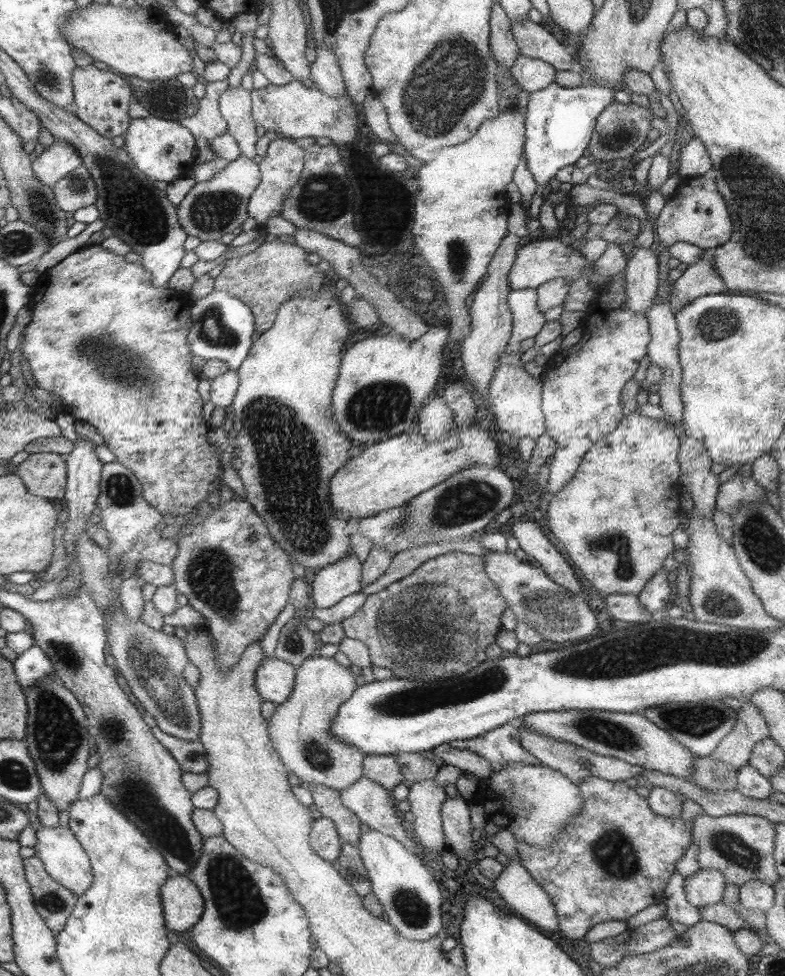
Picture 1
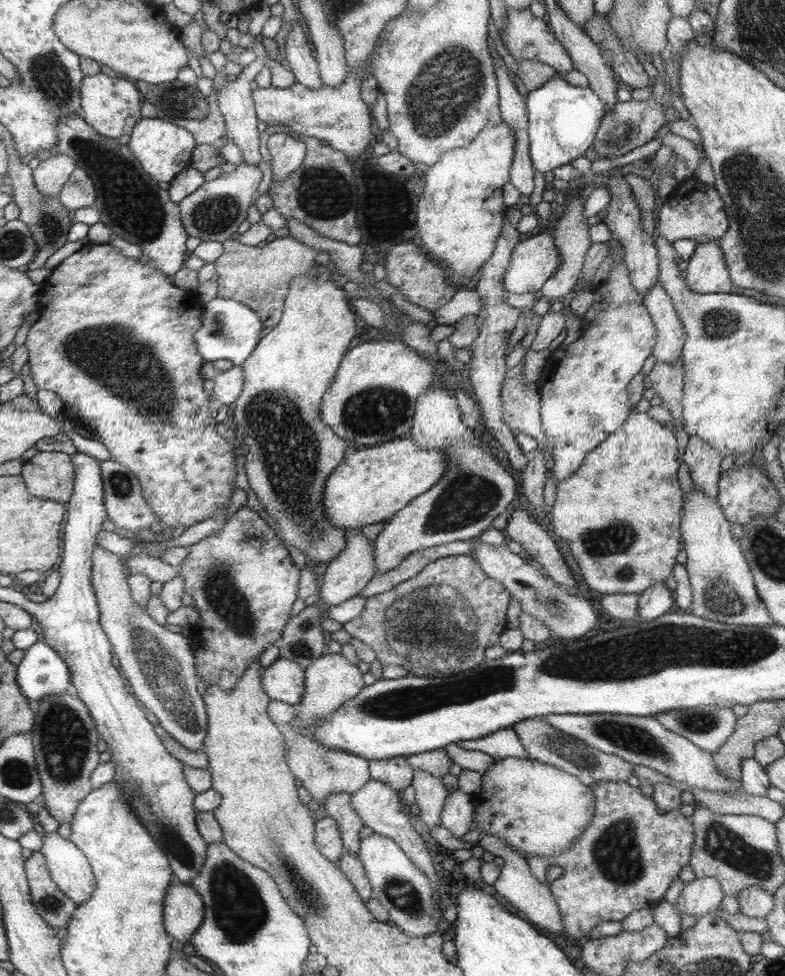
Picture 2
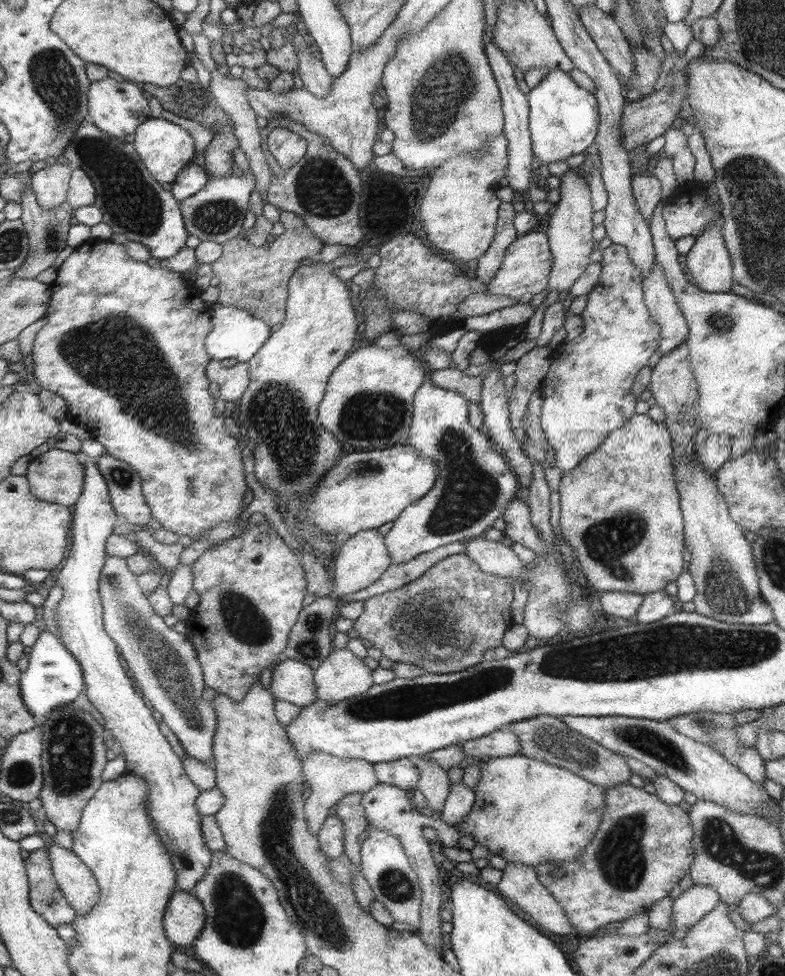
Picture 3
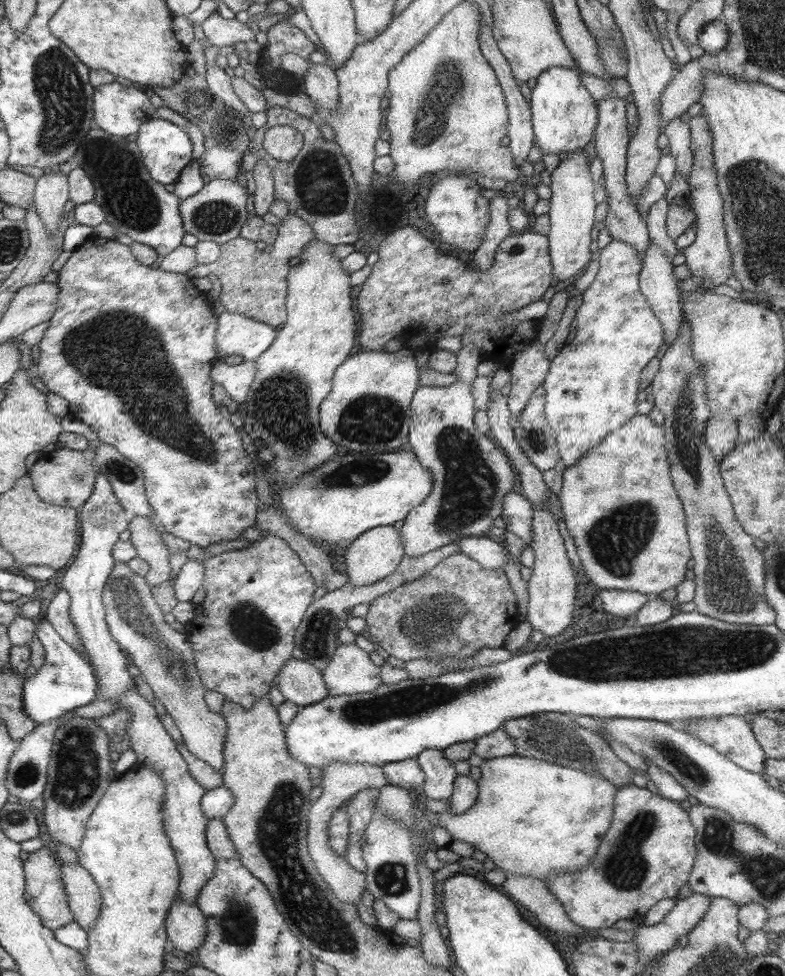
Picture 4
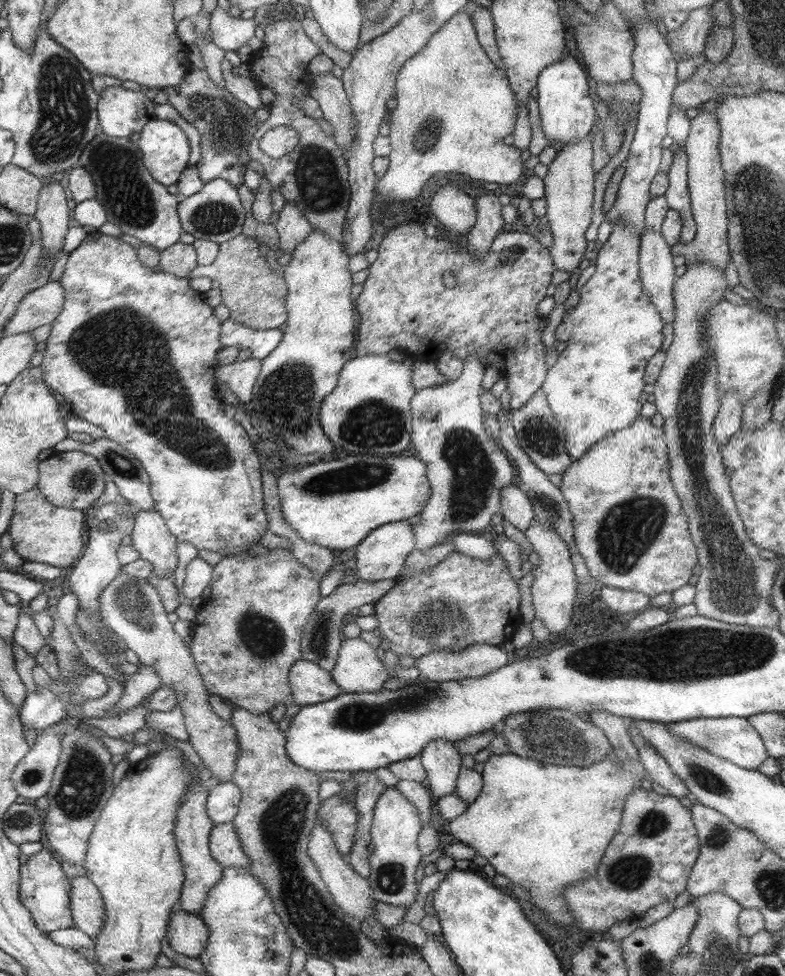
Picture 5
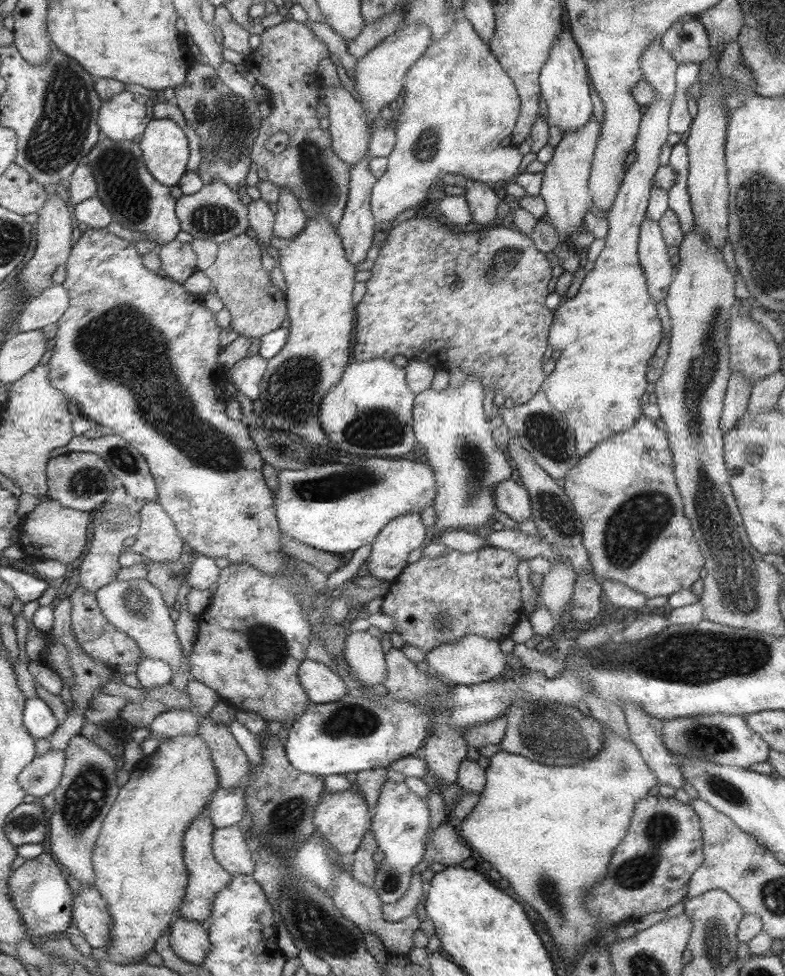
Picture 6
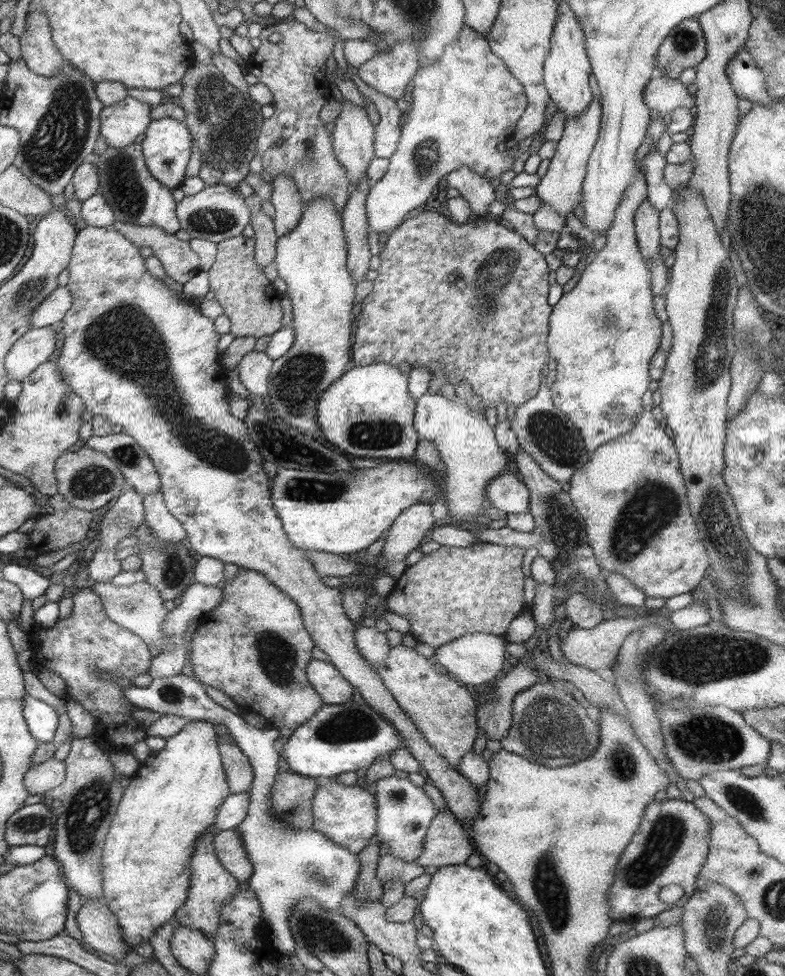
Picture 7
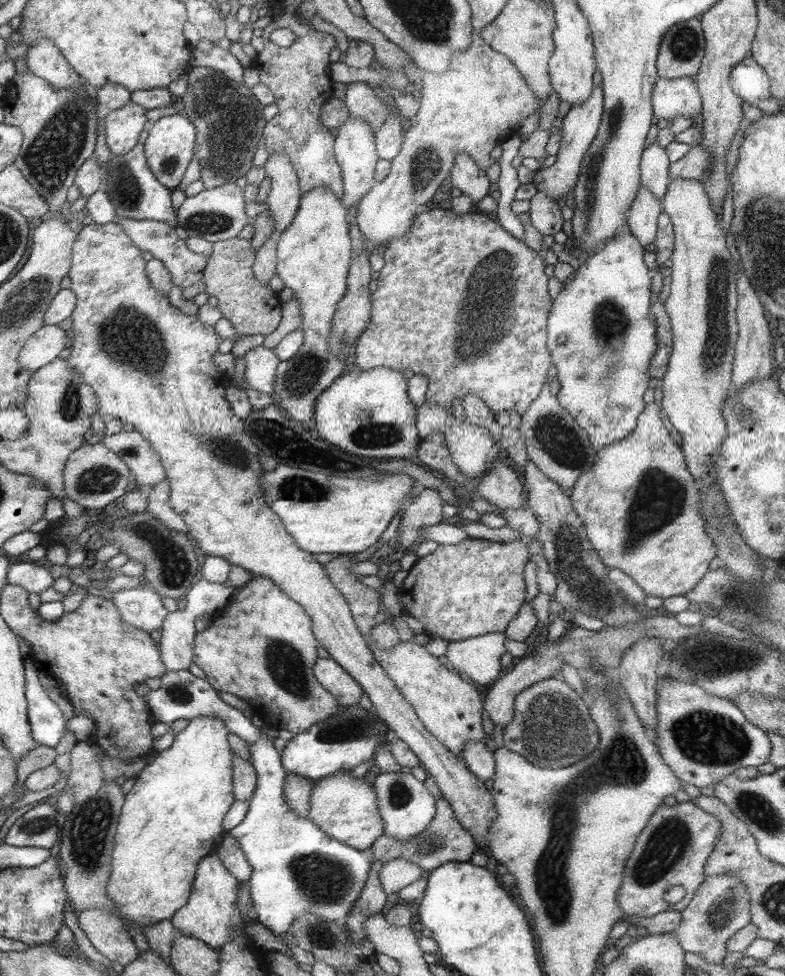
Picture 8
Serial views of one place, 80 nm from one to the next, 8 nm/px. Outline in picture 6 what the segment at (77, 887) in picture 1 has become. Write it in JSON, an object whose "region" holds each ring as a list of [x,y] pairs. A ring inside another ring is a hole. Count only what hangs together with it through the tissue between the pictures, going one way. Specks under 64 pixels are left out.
{"region":[[[83,884],[80,891],[74,897],[74,924],[92,948],[108,948],[114,929],[108,902],[95,885]]]}

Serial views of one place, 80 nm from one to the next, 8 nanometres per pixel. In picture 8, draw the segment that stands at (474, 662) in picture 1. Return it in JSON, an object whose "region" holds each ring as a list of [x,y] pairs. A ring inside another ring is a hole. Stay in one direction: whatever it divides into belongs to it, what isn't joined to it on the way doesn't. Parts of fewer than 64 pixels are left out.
{"region":[[[469,539],[455,545],[439,545],[431,555],[417,559],[413,566],[408,570],[408,574],[403,581],[403,585],[398,588],[399,598],[402,603],[402,612],[418,620],[423,626],[425,636],[432,639],[441,639],[449,642],[465,640],[483,634],[493,632],[504,633],[507,629],[509,621],[515,616],[517,610],[525,598],[525,584],[523,584],[523,566],[527,564],[527,548],[521,544],[521,541],[513,540],[513,542],[491,542],[489,540]]]}

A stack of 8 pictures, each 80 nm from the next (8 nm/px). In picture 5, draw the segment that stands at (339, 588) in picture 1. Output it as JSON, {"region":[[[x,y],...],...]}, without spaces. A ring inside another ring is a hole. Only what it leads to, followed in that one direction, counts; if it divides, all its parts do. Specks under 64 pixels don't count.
{"region":[[[405,520],[382,525],[371,531],[371,533],[355,547],[355,578],[358,578],[359,582],[375,582],[397,577],[401,568],[405,565],[407,555],[414,549],[413,534],[411,533],[413,533],[411,524]]]}

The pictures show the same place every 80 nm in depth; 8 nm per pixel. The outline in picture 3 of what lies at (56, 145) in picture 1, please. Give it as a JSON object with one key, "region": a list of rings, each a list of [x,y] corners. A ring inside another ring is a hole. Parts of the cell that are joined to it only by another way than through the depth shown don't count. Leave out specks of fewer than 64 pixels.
{"region":[[[58,163],[34,168],[32,188],[45,210],[53,210],[68,200],[73,169],[70,164]]]}

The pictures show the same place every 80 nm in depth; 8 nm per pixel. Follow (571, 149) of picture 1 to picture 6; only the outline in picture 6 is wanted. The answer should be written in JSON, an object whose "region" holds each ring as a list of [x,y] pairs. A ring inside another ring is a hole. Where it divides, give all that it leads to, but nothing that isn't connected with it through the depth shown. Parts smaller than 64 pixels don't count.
{"region":[[[570,26],[561,27],[561,34],[555,36],[555,41],[551,50],[549,50],[549,58],[545,60],[545,64],[539,74],[539,94],[542,98],[542,114],[545,121],[549,125],[555,125],[565,131],[574,131],[581,129],[591,117],[591,100],[589,100],[589,78],[583,62],[583,56],[579,54],[580,48],[573,40]]]}

